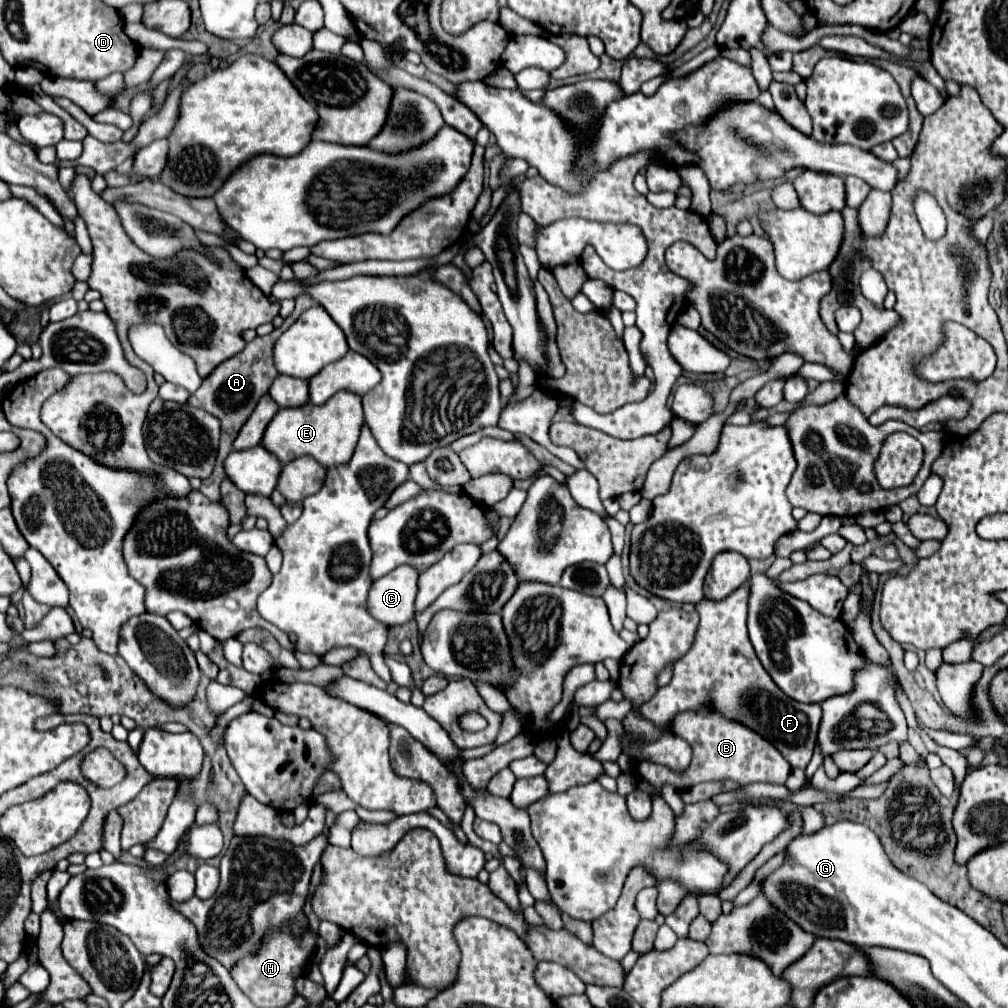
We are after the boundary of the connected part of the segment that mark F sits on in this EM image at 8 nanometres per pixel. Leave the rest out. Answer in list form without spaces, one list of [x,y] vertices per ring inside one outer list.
[[[747,580],[733,594],[723,600],[701,600],[695,608],[699,612],[699,628],[695,634],[695,642],[689,652],[679,658],[673,666],[673,678],[667,686],[659,688],[655,696],[639,706],[639,714],[653,722],[663,734],[653,744],[637,744],[629,732],[623,736],[623,754],[633,760],[647,760],[655,764],[663,764],[675,772],[681,772],[691,762],[691,746],[687,740],[675,736],[671,732],[671,720],[689,710],[699,710],[703,706],[715,706],[727,720],[735,720],[759,736],[767,738],[791,764],[791,768],[801,768],[809,764],[815,750],[815,734],[819,730],[821,706],[803,706],[801,702],[791,702],[773,682],[771,676],[763,670],[759,658],[747,636],[747,600],[749,600]]]

